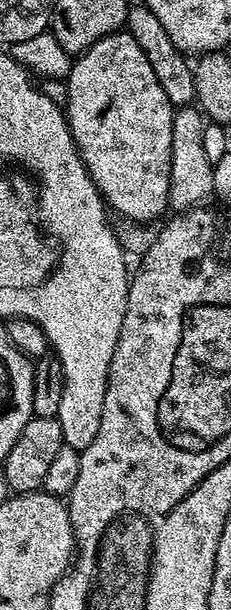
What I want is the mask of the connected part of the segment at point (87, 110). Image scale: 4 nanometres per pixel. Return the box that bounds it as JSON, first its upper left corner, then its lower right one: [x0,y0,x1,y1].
[66,29,174,224]

